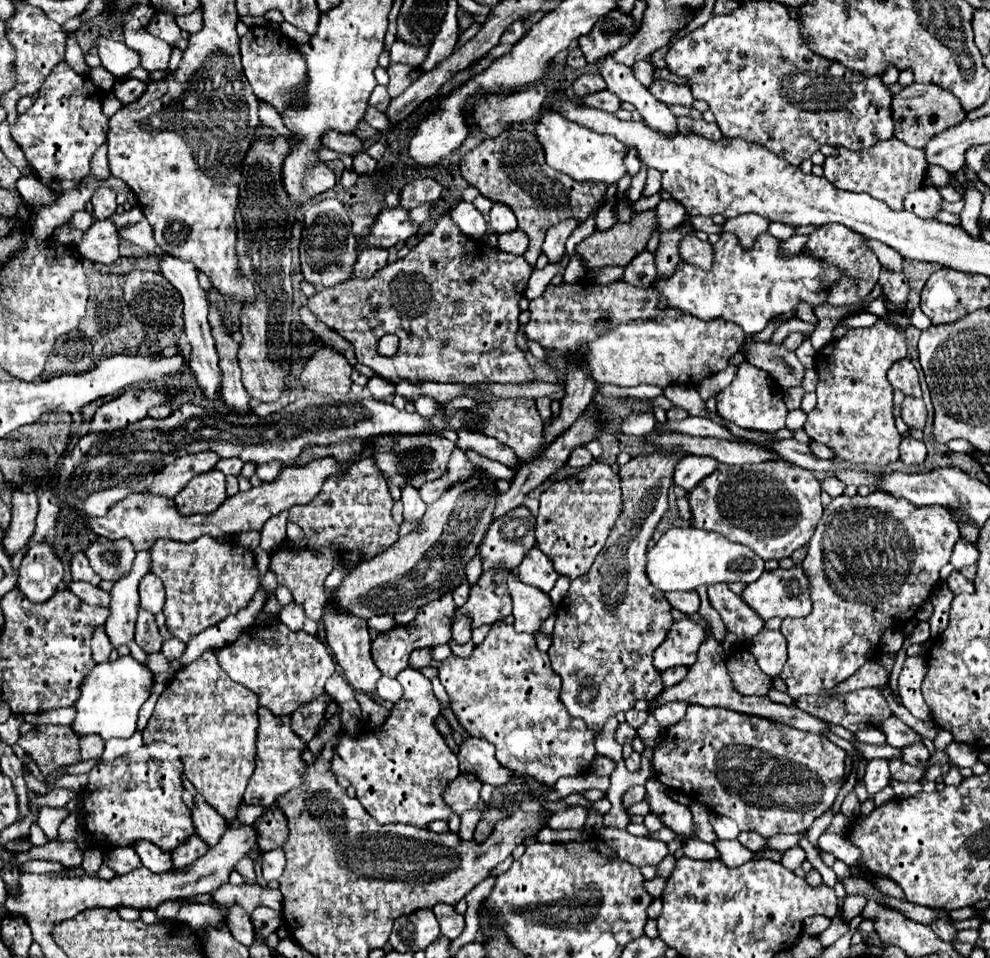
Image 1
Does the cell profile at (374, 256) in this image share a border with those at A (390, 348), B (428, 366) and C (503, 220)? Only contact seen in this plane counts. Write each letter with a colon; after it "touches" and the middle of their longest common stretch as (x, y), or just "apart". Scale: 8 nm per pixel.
A: apart
B: touches (371, 275)
C: apart

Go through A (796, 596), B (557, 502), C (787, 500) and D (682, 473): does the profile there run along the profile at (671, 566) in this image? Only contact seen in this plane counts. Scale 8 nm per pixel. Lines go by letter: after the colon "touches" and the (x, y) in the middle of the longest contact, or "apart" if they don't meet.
A: touches (757, 579)
B: apart
C: touches (728, 540)
D: apart

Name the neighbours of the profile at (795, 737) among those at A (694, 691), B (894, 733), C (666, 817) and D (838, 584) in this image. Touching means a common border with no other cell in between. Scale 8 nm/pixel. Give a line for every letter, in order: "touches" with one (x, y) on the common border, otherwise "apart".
A: touches (755, 715)
B: apart
C: touches (663, 783)
D: apart

